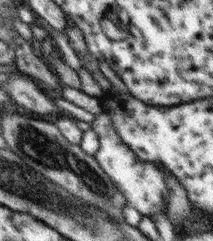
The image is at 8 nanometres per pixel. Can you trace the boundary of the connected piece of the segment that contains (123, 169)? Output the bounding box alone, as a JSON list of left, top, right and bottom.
[91,110,169,217]

